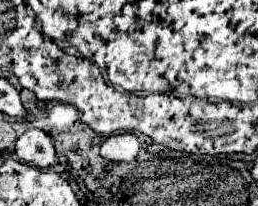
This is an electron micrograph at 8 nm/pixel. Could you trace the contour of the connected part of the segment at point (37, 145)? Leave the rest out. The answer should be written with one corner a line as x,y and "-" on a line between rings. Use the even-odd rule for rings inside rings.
28,129
16,141
16,155
20,161
34,167
50,167
56,161
56,151
50,135
40,129

